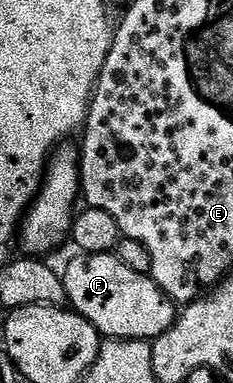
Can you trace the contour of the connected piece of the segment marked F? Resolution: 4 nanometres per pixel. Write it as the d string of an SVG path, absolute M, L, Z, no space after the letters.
M113 254L73 255L75 258L61 271L66 289L67 303L82 314L98 330L103 339L153 340L168 327L176 317L175 303L163 292L149 274L132 272L128 264Z

